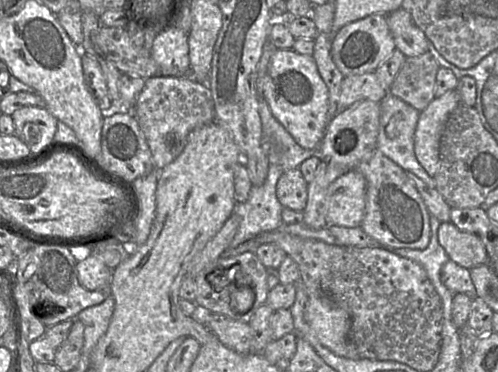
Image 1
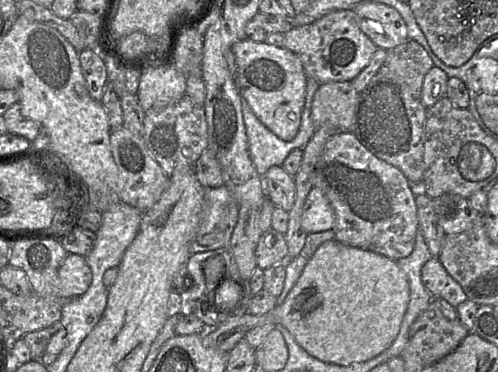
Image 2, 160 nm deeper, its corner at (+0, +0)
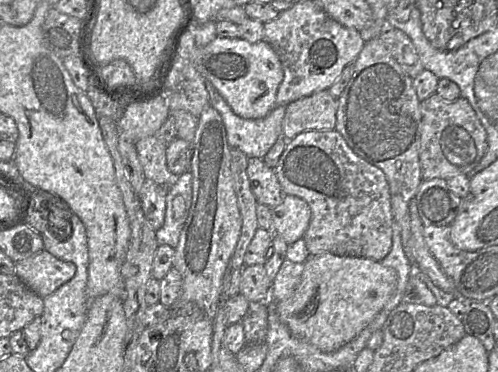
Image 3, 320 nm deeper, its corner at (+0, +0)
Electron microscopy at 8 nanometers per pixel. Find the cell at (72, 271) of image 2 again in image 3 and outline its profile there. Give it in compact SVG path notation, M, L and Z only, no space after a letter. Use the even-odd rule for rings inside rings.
M46 250L15 263L15 275L42 298L70 281L75 273L72 262L58 259Z

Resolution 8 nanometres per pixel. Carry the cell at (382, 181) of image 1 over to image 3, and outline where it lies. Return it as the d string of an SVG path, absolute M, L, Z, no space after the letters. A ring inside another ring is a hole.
M335 129L305 131L295 136L287 144L274 171L283 193L305 200L311 209L310 223L303 236L310 255L331 253L380 261L390 252L395 220L386 176L381 169L358 156Z

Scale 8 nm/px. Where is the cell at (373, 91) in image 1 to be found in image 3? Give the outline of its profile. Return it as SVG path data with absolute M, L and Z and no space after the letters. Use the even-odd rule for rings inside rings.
M328 89L288 104L282 122L282 136L293 139L305 131L334 130L337 108L337 98Z

